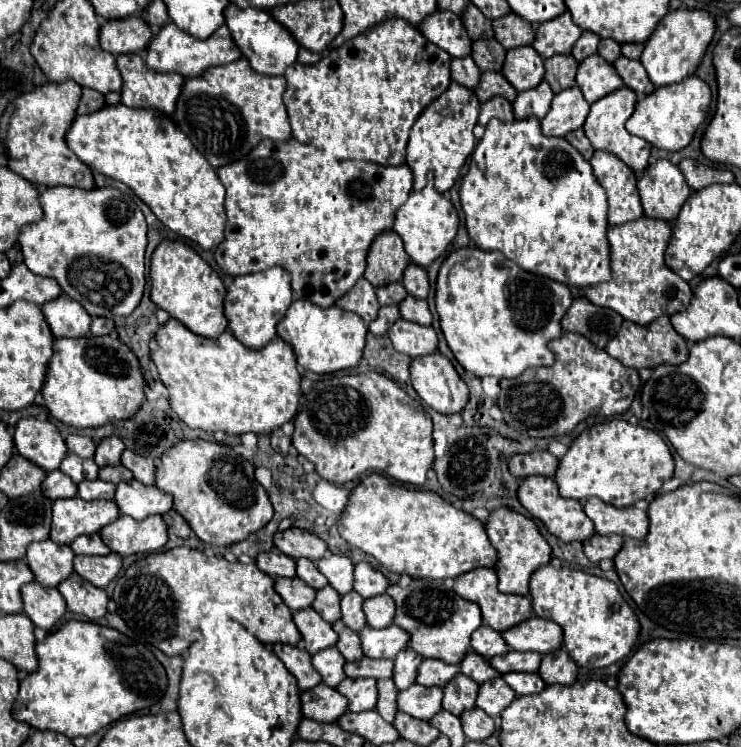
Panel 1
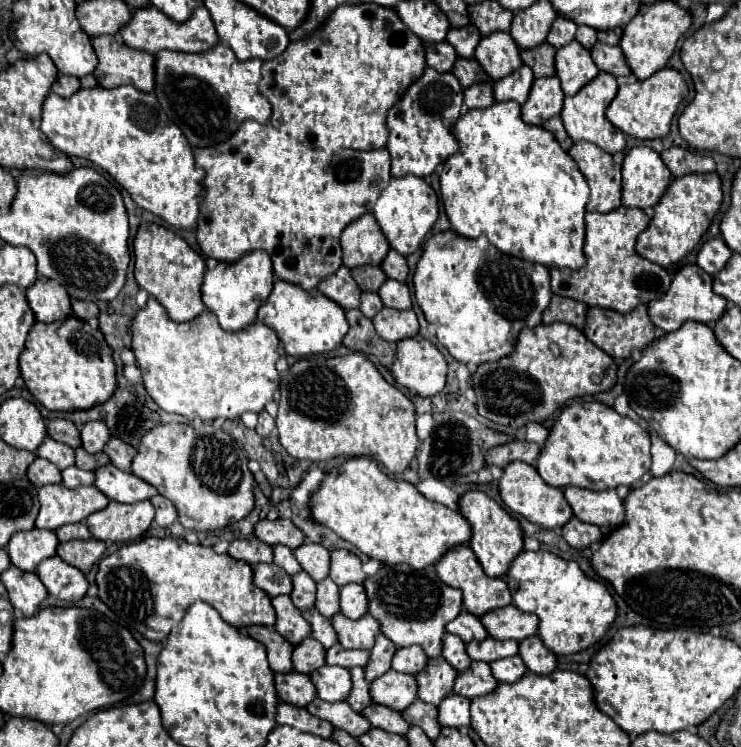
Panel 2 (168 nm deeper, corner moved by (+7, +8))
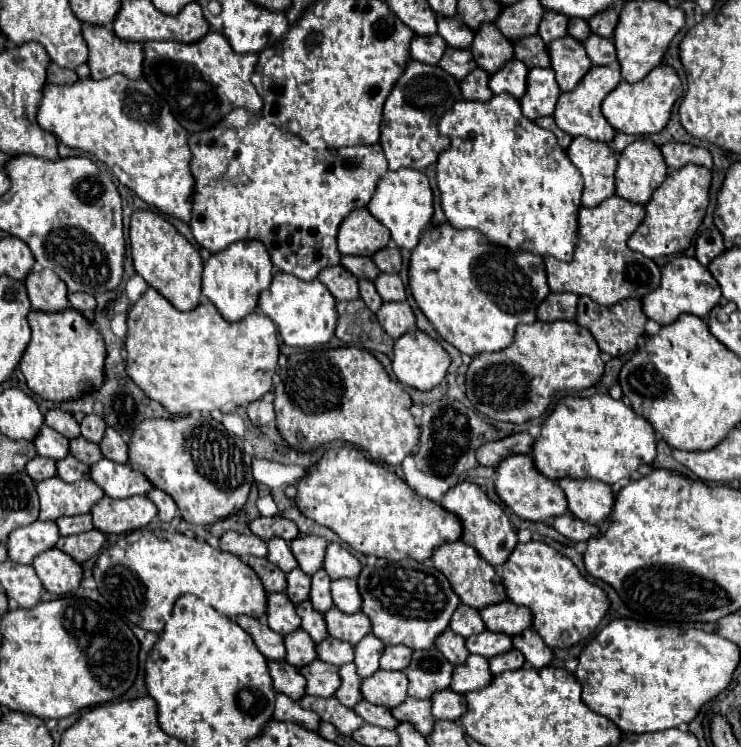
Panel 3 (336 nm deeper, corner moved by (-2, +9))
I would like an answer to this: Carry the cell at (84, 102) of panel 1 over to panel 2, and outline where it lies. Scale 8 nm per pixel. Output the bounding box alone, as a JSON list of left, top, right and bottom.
[52,75,80,99]

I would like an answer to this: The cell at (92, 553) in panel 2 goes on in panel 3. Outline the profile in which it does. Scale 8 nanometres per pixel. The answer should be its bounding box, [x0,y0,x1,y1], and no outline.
[55,530,105,564]

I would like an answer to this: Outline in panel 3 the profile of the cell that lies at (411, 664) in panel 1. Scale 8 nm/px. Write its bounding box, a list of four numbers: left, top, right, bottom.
[353,634,383,678]

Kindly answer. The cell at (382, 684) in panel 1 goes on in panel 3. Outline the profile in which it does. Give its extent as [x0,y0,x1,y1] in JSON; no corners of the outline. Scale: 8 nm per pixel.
[335,664,363,708]

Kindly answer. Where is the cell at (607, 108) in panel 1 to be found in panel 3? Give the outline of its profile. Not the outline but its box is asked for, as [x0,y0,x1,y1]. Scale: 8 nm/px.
[553,66,621,142]

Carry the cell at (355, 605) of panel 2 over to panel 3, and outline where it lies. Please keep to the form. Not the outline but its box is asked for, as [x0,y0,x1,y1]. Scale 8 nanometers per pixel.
[331,578,359,614]

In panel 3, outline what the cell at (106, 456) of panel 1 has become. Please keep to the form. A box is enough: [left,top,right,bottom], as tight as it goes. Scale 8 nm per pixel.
[81,414,107,444]

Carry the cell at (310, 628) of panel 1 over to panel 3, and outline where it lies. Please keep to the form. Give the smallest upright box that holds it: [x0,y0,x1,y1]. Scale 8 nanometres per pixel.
[265,592,299,634]

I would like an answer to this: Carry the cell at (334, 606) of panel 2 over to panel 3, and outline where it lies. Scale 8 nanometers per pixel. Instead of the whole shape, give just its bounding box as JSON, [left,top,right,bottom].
[309,570,333,614]

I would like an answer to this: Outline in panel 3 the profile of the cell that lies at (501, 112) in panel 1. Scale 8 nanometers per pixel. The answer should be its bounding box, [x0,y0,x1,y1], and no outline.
[461,68,493,100]

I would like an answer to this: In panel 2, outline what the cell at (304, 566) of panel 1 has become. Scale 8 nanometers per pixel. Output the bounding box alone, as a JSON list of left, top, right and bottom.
[274,545,302,575]

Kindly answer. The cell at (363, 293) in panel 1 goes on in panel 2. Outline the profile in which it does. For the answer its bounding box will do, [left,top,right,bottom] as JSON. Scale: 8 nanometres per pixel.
[318,267,362,309]

